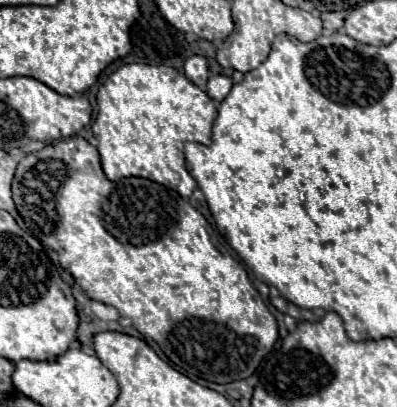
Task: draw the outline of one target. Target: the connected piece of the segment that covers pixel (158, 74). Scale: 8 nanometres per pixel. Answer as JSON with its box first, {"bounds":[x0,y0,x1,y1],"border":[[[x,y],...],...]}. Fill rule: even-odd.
{"bounds":[92,63,216,199],"border":[[[124,63],[100,85],[98,115],[92,123],[106,177],[110,181],[144,177],[188,199],[196,189],[196,181],[186,171],[184,143],[196,141],[208,145],[216,113],[216,101],[176,69],[166,65]]]}

